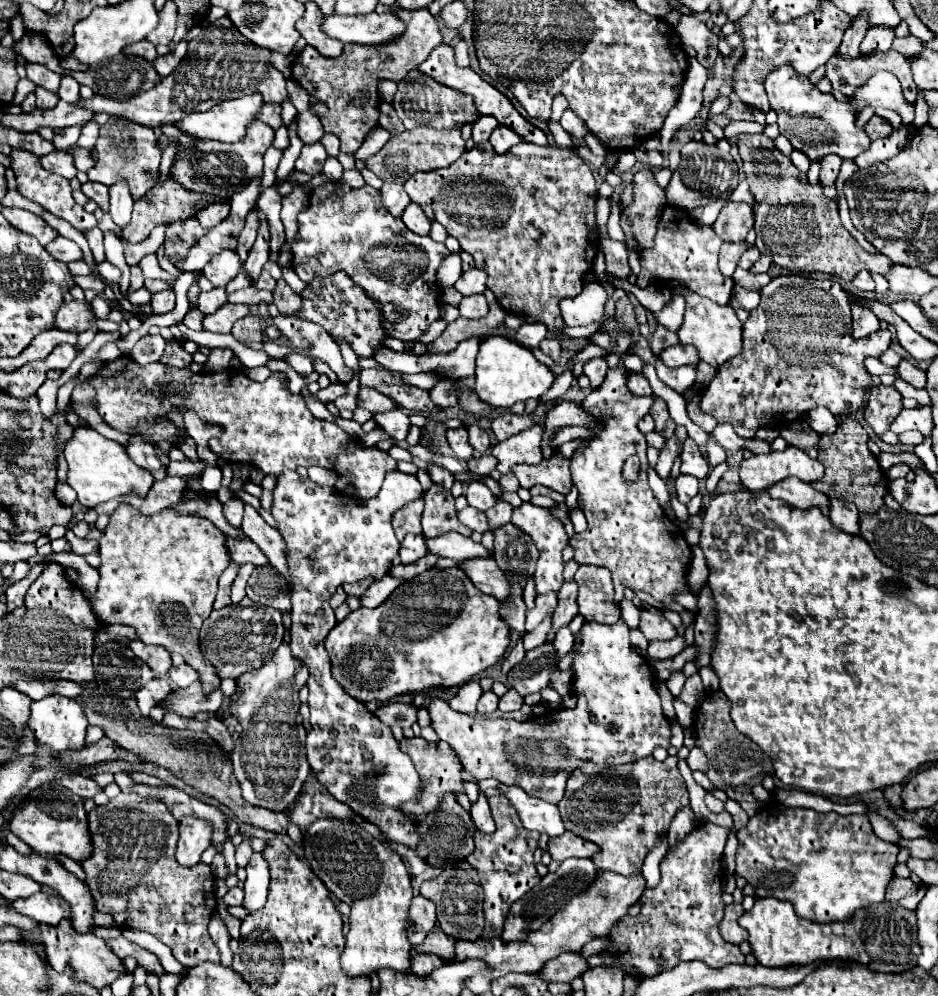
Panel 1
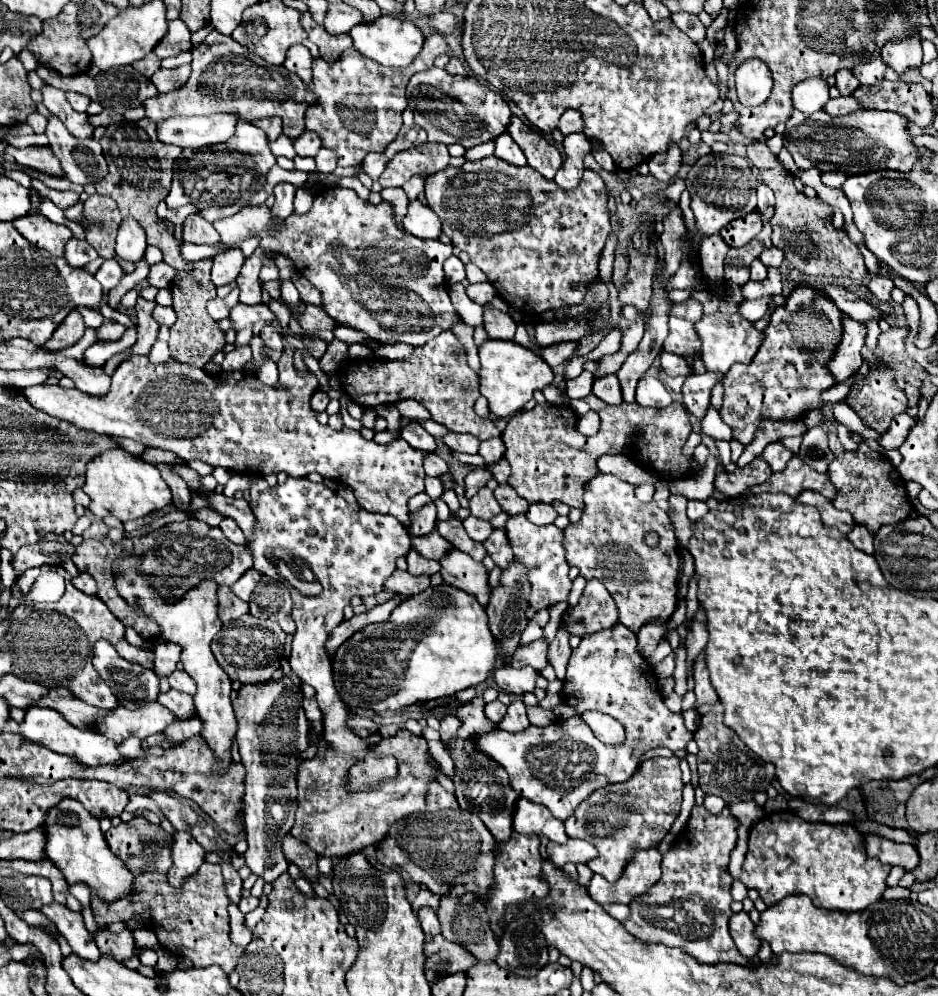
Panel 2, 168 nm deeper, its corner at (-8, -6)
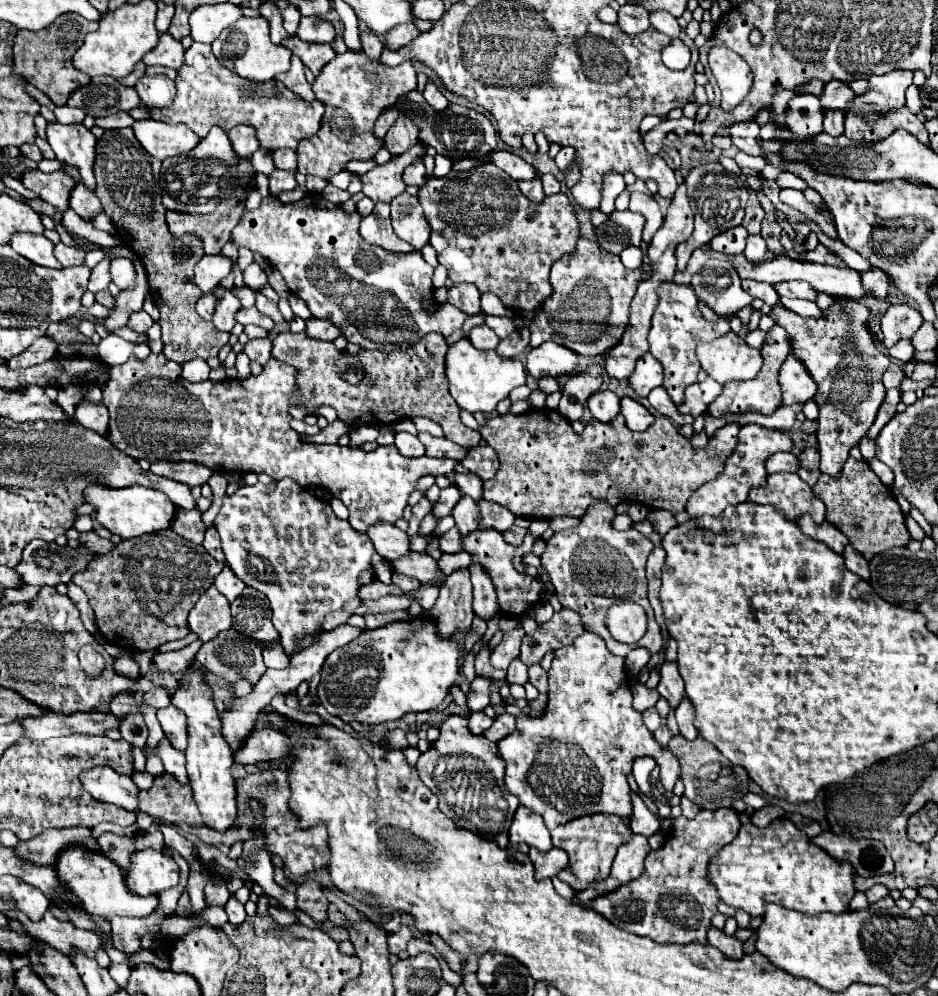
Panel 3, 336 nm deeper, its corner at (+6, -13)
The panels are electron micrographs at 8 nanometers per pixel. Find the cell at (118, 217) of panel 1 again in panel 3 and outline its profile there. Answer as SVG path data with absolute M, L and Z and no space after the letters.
M129 257L111 259L111 279L119 289L129 289L135 283L135 267Z

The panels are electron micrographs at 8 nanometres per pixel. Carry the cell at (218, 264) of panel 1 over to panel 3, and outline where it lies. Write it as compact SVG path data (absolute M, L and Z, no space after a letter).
M203 255L203 259L195 265L195 285L209 293L213 291L221 279L225 279L231 271L231 261L225 255Z

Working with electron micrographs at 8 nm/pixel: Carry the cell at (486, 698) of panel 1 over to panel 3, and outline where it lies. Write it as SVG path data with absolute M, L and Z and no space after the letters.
M471 713L469 715L469 729L477 735L485 733L493 725L493 719L489 719L485 713Z

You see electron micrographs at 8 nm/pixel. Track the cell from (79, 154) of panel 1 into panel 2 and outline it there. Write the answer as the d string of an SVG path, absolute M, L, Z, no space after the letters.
M49 118L49 124L47 124L47 138L49 138L49 146L53 150L53 154L59 158L61 162L61 168L65 170L67 178L75 184L93 184L101 178L107 176L107 160L103 158L103 152L101 152L101 146L99 142L95 140L79 140L79 138L73 138L69 134L69 130L65 126L59 124L59 118Z

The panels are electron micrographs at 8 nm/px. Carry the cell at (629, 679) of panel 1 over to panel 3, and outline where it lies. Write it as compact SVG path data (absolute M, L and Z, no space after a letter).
M585 631L581 637L577 637L577 641L573 641L569 647L561 647L559 651L555 651L555 659L553 659L553 665L548 671L548 704L545 713L541 717L525 717L521 715L519 721L517 721L517 727L513 733L505 735L501 741L497 741L497 751L499 751L499 757L505 761L505 787L509 789L509 793L513 793L521 805L525 805L527 809L539 813L547 825L547 829L555 829L557 825L561 823L567 823L575 817L583 817L585 813L613 813L613 815L619 815L623 819L629 819L631 817L631 797L629 797L629 783L627 783L627 775L631 773L631 765L633 765L633 759L635 757L641 757L641 755L649 755L649 757L655 757L658 766L660 767L660 781L664 788L672 792L679 777L679 761L677 757L673 757L671 749L669 747L661 747L653 733L645 727L643 723L643 715L633 707L633 695L631 695L631 689L627 685L627 669L625 669L625 659L623 657L617 657L613 655L603 637L595 635L595 633L589 633Z

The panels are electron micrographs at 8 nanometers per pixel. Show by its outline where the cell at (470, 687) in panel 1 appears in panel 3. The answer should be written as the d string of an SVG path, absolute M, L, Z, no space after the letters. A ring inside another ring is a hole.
M449 715L439 729L441 737L431 743L429 751L421 753L417 761L421 781L437 795L439 809L457 825L463 825L465 829L471 829L475 833L491 833L495 839L507 837L519 801L517 797L507 793L503 785L505 763L497 757L495 743L491 743L483 735L473 735L467 727L467 717L463 715ZM457 791L467 791L465 803L467 807L471 807L467 811L471 811L475 819L457 821Z

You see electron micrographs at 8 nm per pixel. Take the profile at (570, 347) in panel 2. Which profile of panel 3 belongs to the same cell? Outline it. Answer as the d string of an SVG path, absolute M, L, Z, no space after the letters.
M547 341L527 353L527 371L533 377L553 375L559 377L563 373L573 373L577 369L577 355L565 345Z

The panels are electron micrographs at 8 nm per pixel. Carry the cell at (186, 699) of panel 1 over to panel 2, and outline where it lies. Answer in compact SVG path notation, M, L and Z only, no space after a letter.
M153 702L137 710L127 710L119 706L111 710L105 718L95 720L93 726L99 734L121 744L129 736L137 736L139 740L143 740L151 734L159 734L165 730L165 726L169 726L175 720L179 718L173 716L165 706L161 706L159 702Z

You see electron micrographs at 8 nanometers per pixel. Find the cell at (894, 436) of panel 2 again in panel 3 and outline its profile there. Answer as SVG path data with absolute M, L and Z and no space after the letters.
M863 437L863 439L859 441L859 449L861 449L863 459L875 459L875 457L877 457L877 441L875 441L875 439Z

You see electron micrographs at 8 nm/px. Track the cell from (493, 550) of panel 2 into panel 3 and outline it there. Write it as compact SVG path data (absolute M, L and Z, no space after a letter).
M471 563L469 571L471 571L471 583L473 583L473 611L479 617L489 619L499 611L493 581L489 573L477 563Z

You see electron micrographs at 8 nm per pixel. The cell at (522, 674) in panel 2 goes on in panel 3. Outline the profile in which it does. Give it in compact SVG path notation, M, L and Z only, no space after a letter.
M477 675L471 681L471 691L467 695L467 705L471 711L483 711L491 703L491 685L493 683L495 683L495 679L481 677L481 675Z

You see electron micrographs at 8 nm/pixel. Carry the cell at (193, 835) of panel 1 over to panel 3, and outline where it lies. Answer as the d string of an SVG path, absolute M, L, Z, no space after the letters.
M143 849L133 855L133 867L125 873L127 885L139 895L157 895L179 885L179 865L163 851Z

